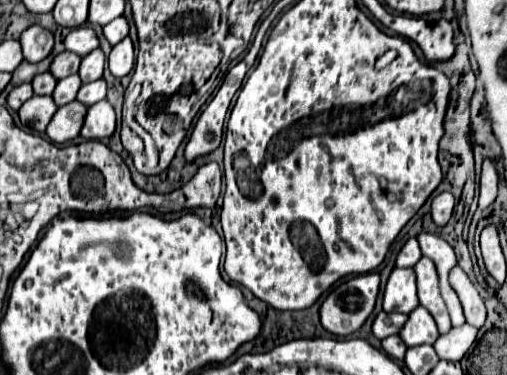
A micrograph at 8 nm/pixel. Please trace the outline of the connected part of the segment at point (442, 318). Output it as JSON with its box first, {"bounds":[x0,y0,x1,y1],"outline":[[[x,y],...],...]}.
{"bounds":[415,256,451,334],"outline":[[[423,256],[415,264],[415,274],[417,274],[417,292],[419,292],[421,306],[425,306],[433,314],[433,318],[439,326],[439,332],[447,334],[451,330],[451,318],[449,318],[447,306],[439,294],[439,276],[437,276],[433,260]]]}

